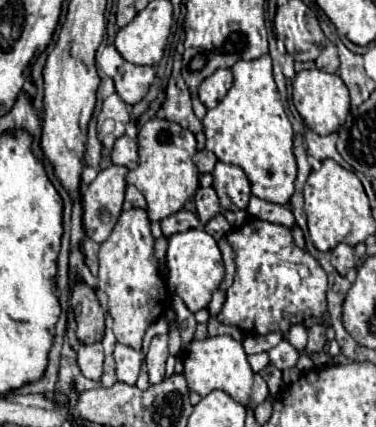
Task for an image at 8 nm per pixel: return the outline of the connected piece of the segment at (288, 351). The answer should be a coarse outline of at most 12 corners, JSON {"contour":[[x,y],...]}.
{"contour":[[288,341],[268,351],[270,365],[294,367],[300,353]]}

